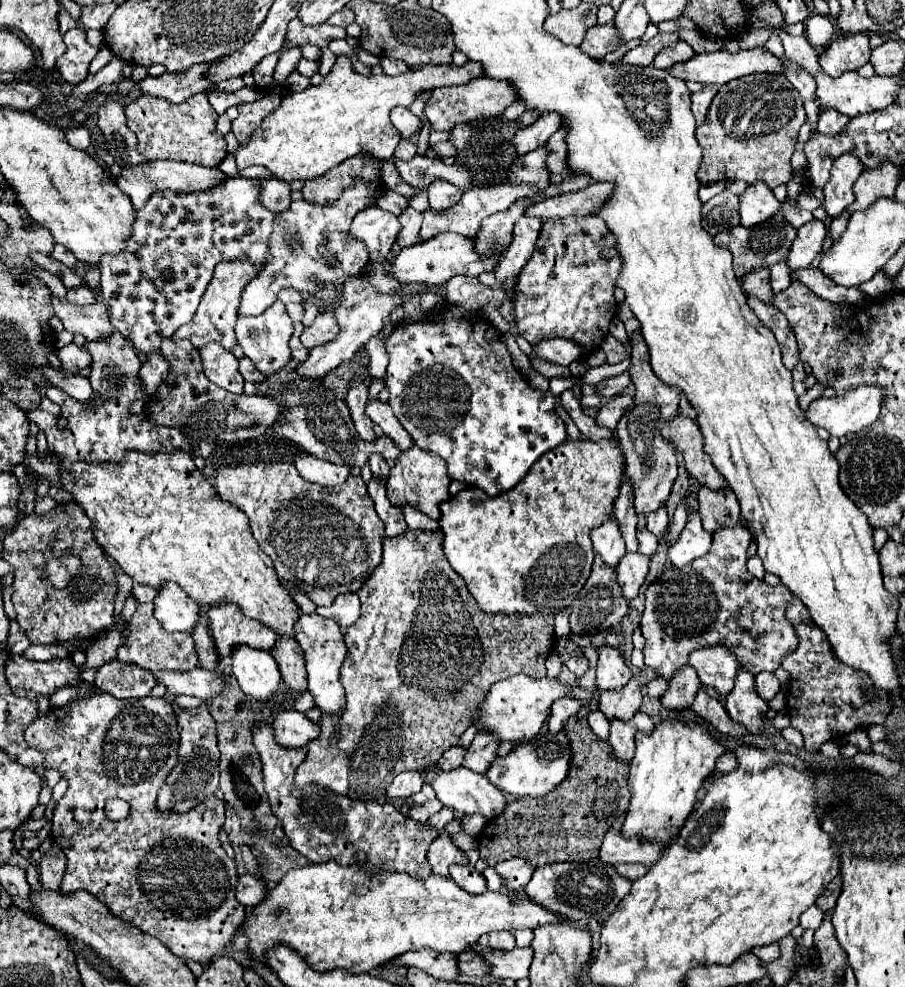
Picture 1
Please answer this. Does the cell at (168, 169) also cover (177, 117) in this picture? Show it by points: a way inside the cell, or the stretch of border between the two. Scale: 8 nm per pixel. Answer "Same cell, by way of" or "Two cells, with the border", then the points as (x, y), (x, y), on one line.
Two cells, with the border (147, 161), (175, 160), (180, 162), (199, 164), (200, 166), (205, 166), (208, 168), (218, 167)

